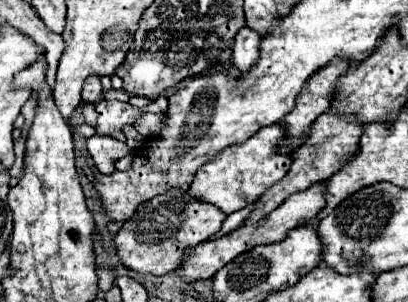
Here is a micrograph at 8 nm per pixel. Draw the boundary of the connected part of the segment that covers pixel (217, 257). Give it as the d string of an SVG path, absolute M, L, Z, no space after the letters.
M317 182L315 186L309 186L307 190L303 192L297 192L293 194L291 198L287 198L281 206L277 206L275 210L271 210L265 218L261 218L259 222L255 224L245 224L245 226L239 226L237 230L225 234L225 236L219 236L215 240L205 240L201 244L197 244L195 248L189 250L185 262L181 264L181 272L183 272L183 278L185 280L199 280L199 278L211 278L215 276L215 272L219 268L223 268L227 262L231 262L235 256L239 256L243 250L251 250L253 246L259 246L259 244L271 244L271 242L279 242L283 238L287 238L287 234L301 226L301 224L307 224L309 220L313 220L323 208L325 208L325 182Z

